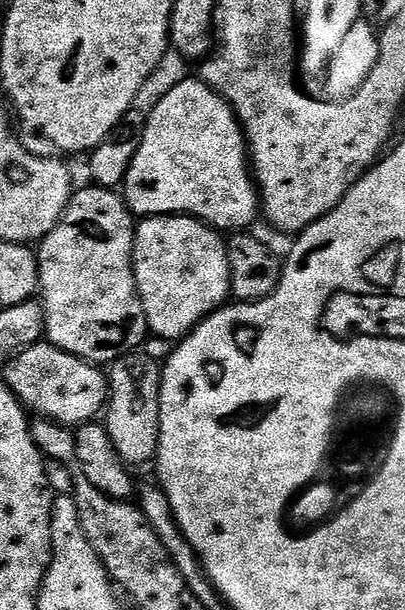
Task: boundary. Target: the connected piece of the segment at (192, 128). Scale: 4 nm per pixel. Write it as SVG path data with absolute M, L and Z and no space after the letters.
M200 79L194 81L182 81L179 85L174 85L158 102L154 105L154 110L149 110L146 126L142 132L140 139L140 147L136 151L136 155L132 159L132 163L128 167L128 175L124 182L124 200L130 212L139 218L147 217L173 217L181 215L184 217L194 217L197 221L203 221L215 231L223 231L222 229L230 229L229 231L246 231L249 225L253 223L257 217L260 217L260 194L256 188L256 182L252 176L252 165L248 160L248 146L246 144L246 135L242 132L241 125L238 124L237 117L234 116L234 109L219 94L215 93L210 86L206 85Z

